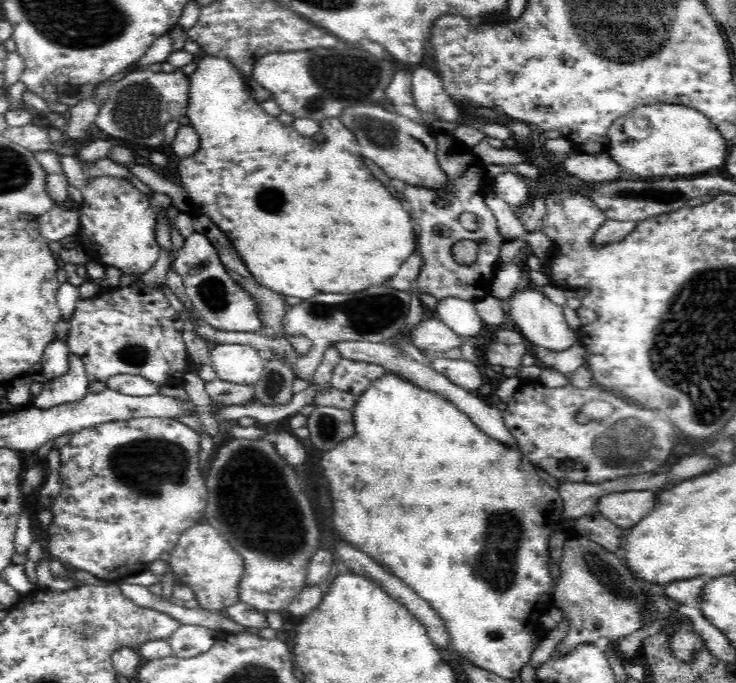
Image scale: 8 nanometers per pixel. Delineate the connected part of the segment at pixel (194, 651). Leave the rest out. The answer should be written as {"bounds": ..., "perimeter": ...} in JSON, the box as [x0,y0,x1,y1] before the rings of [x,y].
{"bounds":[169,624,218,658],"perimeter":[[[181,624],[169,637],[174,657],[192,658],[208,652],[217,641],[218,632],[205,626]]]}

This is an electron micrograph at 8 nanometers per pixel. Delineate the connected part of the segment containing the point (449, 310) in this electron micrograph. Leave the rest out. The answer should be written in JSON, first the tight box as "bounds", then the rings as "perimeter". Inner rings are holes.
{"bounds":[435,298,484,339],"perimeter":[[[460,298],[438,300],[435,311],[439,321],[462,337],[474,339],[484,324],[476,313],[475,304]]]}

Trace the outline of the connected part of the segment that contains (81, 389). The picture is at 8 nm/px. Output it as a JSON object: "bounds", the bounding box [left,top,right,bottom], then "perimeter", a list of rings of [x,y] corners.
{"bounds":[33,353,89,410],"perimeter":[[[70,353],[70,370],[62,377],[52,381],[43,381],[43,390],[36,395],[33,406],[42,410],[56,405],[76,402],[89,394],[89,379],[82,359]]]}

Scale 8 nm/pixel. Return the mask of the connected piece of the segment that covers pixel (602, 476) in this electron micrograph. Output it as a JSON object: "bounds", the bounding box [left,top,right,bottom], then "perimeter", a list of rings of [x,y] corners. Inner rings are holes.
{"bounds":[502,380,682,484],"perimeter":[[[538,380],[523,382],[513,392],[502,413],[505,425],[514,436],[514,440],[517,441],[520,453],[530,459],[535,466],[539,466],[544,472],[554,476],[559,482],[596,484],[604,480],[628,476],[628,474],[652,472],[669,457],[675,446],[674,440],[682,438],[681,432],[675,428],[673,422],[670,422],[670,419],[659,410],[632,404],[615,392],[596,385],[580,390],[571,384],[563,388],[547,388]],[[590,400],[609,402],[613,406],[612,414],[602,420],[590,421],[586,424],[579,423],[576,420],[576,412]],[[564,459],[573,459],[571,470],[566,471],[560,468],[560,462]]]}

